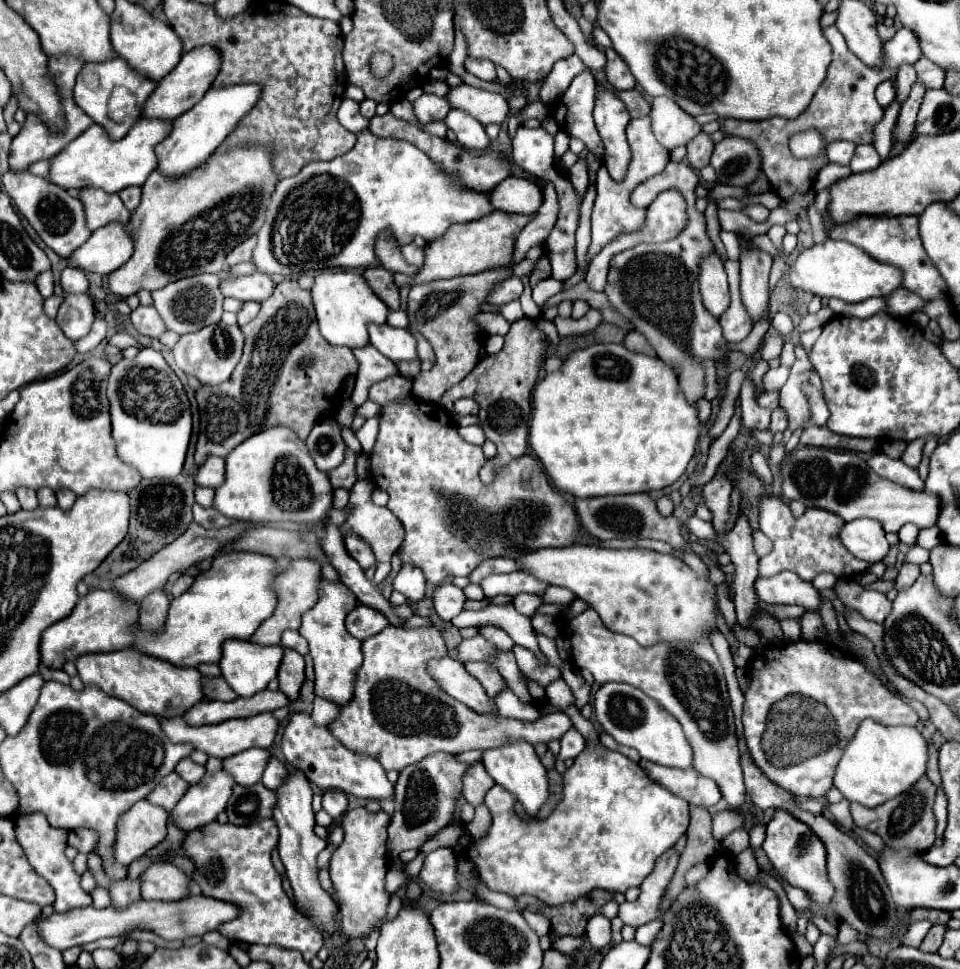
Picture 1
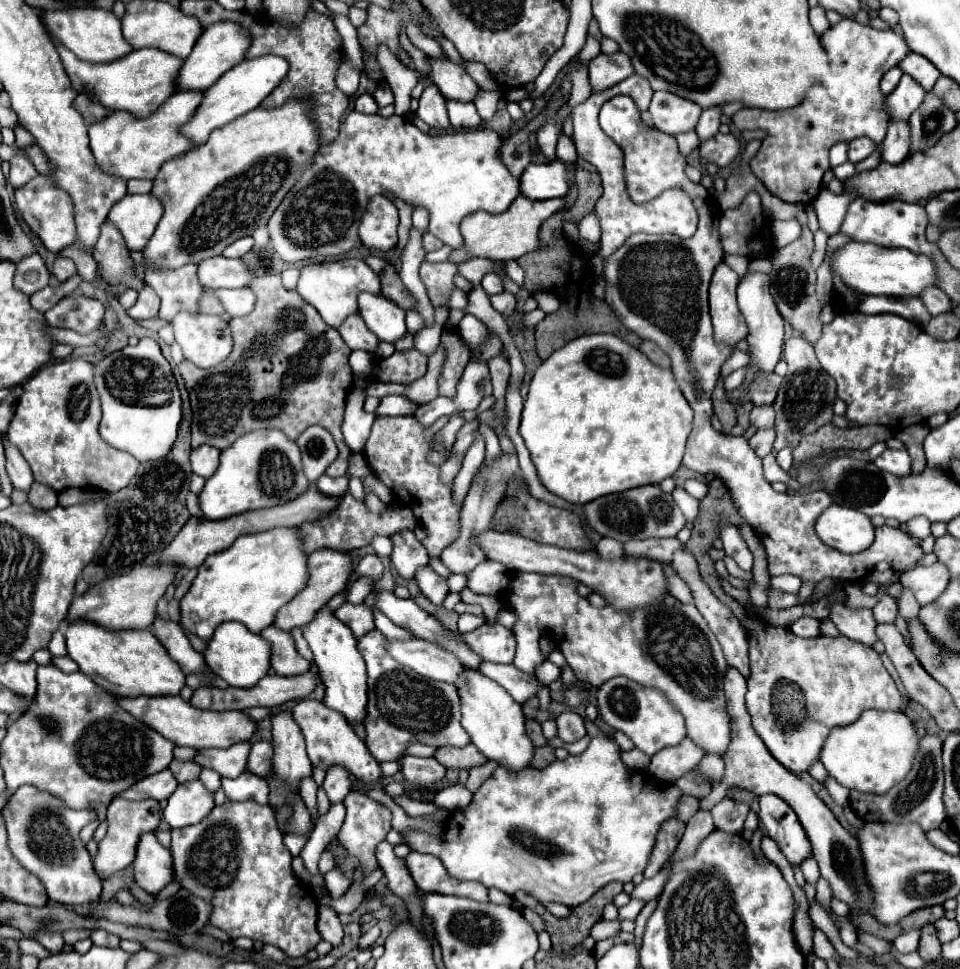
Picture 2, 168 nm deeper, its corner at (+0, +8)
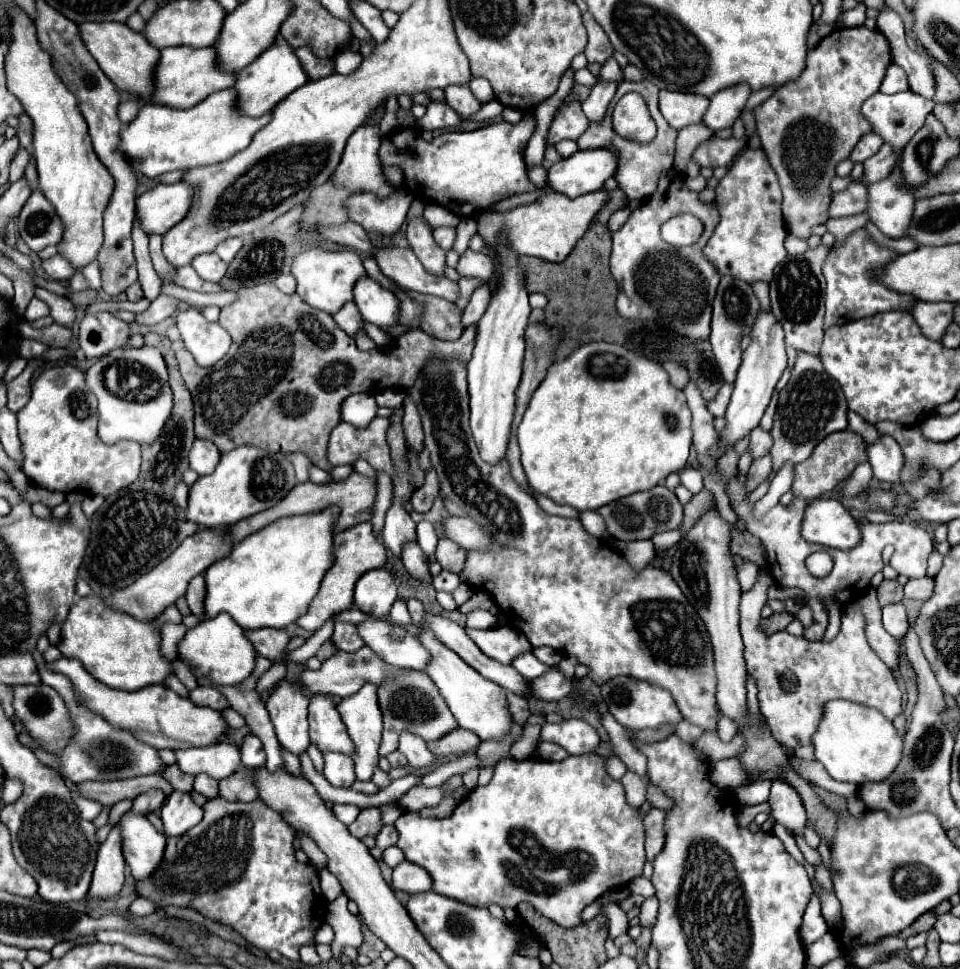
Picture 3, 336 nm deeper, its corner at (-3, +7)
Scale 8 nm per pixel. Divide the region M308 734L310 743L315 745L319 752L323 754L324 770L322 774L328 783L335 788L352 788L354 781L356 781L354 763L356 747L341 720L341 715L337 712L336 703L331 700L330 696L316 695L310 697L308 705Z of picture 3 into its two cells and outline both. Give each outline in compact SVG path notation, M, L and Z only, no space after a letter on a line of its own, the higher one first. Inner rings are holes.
M328 695L310 697L308 705L308 734L310 743L321 754L344 753L355 758L356 747L337 712L336 703Z
M328 752L323 754L323 759L322 774L328 783L335 788L352 788L356 781L354 758L344 755L344 753Z

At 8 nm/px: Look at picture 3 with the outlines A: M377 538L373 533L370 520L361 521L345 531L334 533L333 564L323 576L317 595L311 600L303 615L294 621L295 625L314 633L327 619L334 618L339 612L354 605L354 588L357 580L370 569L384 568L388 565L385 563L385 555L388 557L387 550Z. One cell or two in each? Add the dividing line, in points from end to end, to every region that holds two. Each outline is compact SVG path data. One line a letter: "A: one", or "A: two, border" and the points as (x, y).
A: one

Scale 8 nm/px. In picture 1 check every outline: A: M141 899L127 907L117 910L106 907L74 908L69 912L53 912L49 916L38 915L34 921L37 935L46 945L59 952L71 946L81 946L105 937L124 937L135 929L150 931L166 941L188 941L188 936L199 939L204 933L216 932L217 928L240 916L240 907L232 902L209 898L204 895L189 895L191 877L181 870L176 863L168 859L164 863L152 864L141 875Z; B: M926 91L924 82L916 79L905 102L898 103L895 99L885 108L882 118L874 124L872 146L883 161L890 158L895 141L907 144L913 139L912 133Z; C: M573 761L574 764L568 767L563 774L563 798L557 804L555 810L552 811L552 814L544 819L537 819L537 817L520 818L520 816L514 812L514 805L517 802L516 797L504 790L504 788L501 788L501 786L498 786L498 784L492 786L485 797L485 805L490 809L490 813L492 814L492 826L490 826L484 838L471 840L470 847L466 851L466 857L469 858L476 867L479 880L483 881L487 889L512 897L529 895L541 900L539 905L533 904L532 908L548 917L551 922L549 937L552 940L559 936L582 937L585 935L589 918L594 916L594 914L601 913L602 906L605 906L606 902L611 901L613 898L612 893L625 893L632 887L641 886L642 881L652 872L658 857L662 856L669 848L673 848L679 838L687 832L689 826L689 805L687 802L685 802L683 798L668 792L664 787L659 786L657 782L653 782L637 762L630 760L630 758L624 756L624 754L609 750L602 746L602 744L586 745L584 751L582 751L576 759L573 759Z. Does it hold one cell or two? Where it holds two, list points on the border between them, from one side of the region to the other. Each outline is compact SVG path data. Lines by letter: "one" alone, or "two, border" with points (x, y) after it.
A: two, border (189, 895), (172, 901), (165, 901), (160, 898), (152, 900), (142, 899)
B: two, border (901, 103), (893, 130), (895, 140)
C: two, border (613, 892), (592, 888), (574, 900), (562, 904), (541, 903)

